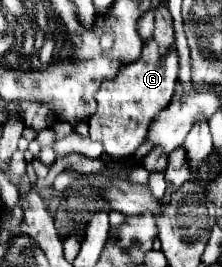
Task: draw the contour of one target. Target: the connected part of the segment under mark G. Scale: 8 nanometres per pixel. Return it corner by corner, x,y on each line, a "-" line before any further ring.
148,39
142,47
142,59
138,59
138,63
130,63
130,67
120,67
114,79
102,81
100,91
96,93
98,109
88,119
90,139
102,143
104,153
112,159
130,157
144,143
150,119
154,119
160,109
170,105
176,89
176,77
178,53
172,51
166,57
160,57
156,43

